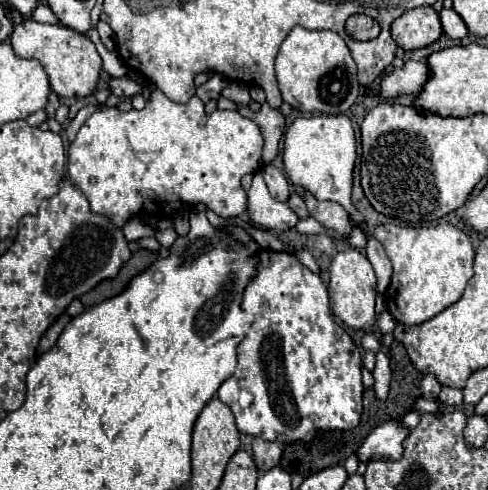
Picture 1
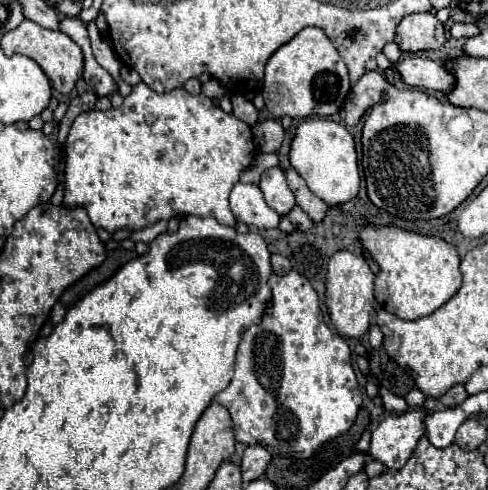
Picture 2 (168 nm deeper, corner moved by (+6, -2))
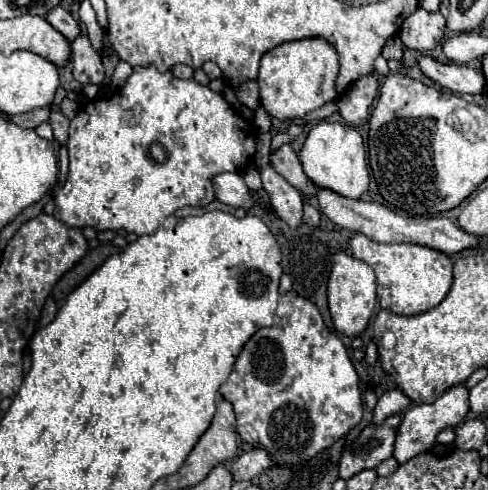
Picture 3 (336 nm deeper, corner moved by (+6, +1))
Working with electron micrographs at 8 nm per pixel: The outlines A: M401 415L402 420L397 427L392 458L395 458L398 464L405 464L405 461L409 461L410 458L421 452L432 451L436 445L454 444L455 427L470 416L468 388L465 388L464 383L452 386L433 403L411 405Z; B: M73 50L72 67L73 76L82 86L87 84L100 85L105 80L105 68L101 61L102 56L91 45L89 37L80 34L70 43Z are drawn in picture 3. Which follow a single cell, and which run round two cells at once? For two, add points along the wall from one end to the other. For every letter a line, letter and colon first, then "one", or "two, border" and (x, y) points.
A: two, border (454, 428), (452, 426), (444, 427), (436, 435), (435, 445)
B: one

